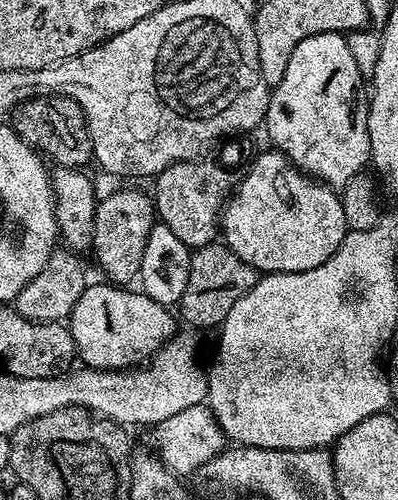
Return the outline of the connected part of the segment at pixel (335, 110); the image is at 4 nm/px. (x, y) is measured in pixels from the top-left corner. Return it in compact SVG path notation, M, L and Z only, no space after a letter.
M318 33L309 35L293 47L289 63L281 75L281 83L271 90L271 102L267 108L265 130L274 148L287 158L300 173L332 189L339 191L349 183L349 179L368 168L371 160L369 127L367 126L368 90L365 79L349 51L349 43L342 33Z

